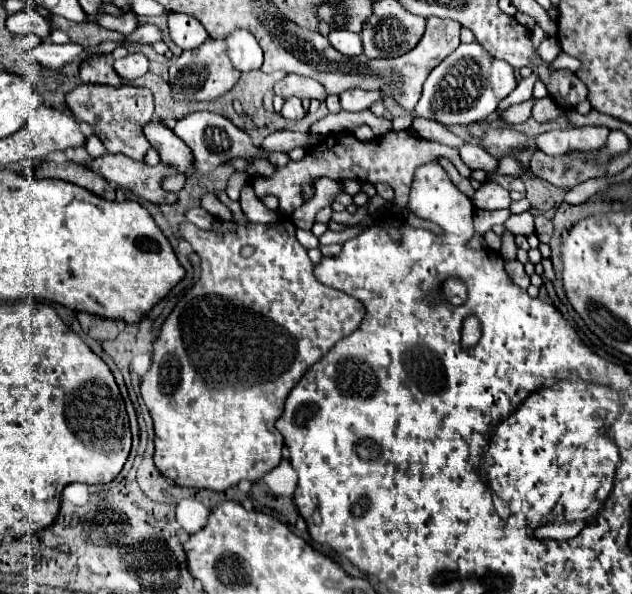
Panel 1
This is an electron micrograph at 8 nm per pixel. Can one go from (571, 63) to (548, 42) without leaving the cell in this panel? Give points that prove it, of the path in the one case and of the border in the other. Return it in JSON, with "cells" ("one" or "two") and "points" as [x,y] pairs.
{"cells":"two","points":[[549,63],[552,63],[557,58],[557,55],[559,55],[559,53],[562,52]]}

